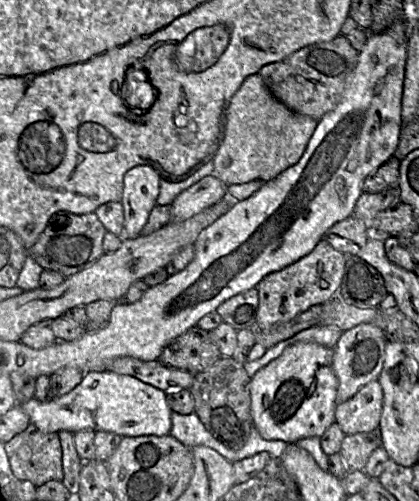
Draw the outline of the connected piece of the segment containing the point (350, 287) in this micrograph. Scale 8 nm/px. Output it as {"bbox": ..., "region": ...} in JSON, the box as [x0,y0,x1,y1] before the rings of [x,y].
{"bbox":[338,256,388,308],"region":[[[348,256],[338,296],[358,308],[377,307],[388,291],[381,273],[359,256]]]}

